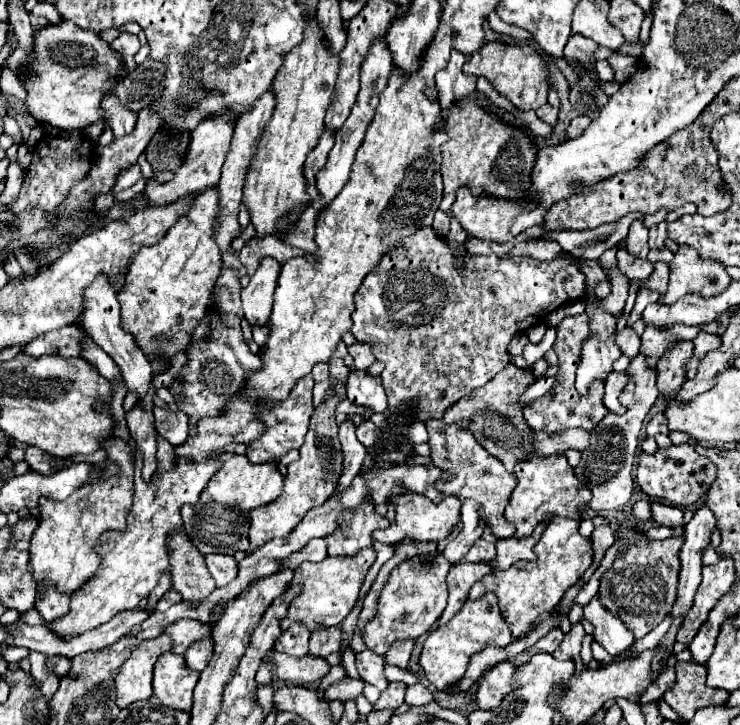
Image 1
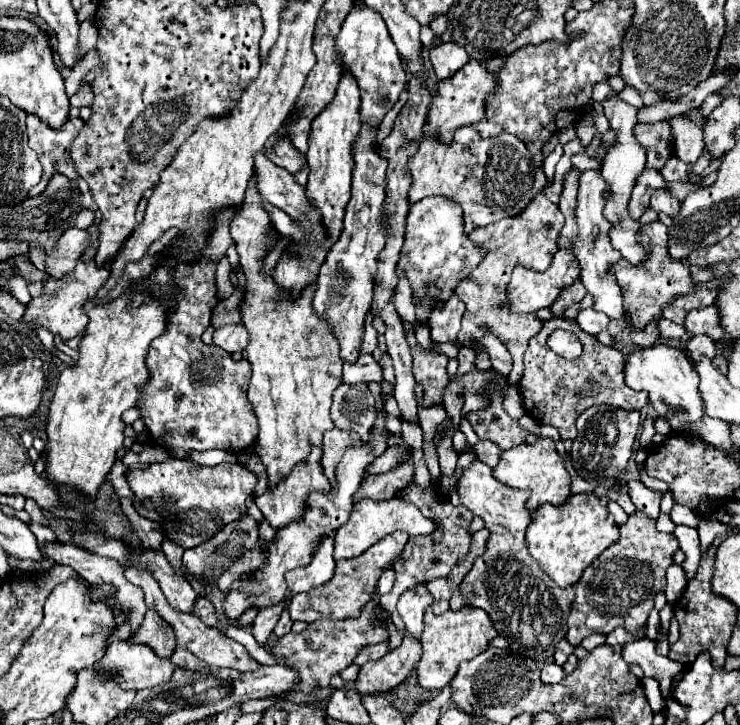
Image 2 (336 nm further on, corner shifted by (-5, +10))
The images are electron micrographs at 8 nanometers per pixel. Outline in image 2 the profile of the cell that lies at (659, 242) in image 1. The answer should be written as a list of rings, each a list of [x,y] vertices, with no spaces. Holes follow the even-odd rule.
[[[661,188],[657,194],[653,194],[653,198],[651,198],[651,208],[653,208],[657,214],[663,212],[663,214],[675,218],[675,216],[679,214],[681,202],[679,202],[677,198],[673,198],[673,196],[667,192],[667,188]]]

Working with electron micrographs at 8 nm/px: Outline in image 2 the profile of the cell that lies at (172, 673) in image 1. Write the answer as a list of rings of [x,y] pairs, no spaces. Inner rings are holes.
[[[113,636],[113,646],[109,646],[109,654],[97,662],[97,668],[119,674],[125,690],[143,690],[169,682],[175,664],[171,664],[169,658],[159,656],[147,644],[131,646],[127,640]]]

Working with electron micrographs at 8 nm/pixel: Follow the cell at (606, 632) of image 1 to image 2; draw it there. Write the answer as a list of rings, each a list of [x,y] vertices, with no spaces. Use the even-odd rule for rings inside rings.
[[[641,638],[641,644],[625,642],[623,644],[623,658],[627,664],[639,664],[645,670],[645,676],[657,678],[661,682],[661,696],[667,698],[671,690],[671,680],[675,674],[683,670],[681,662],[675,662],[667,656],[657,654],[655,642],[649,638]]]

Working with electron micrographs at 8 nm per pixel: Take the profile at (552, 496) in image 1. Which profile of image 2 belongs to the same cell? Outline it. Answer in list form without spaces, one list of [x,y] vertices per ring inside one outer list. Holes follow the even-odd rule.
[[[541,438],[535,444],[519,444],[511,450],[505,450],[501,454],[501,460],[497,468],[493,470],[493,476],[503,482],[509,488],[527,490],[527,510],[537,510],[541,504],[553,504],[561,506],[569,498],[571,488],[571,476],[563,466],[563,460],[555,448],[555,442],[551,438]]]

